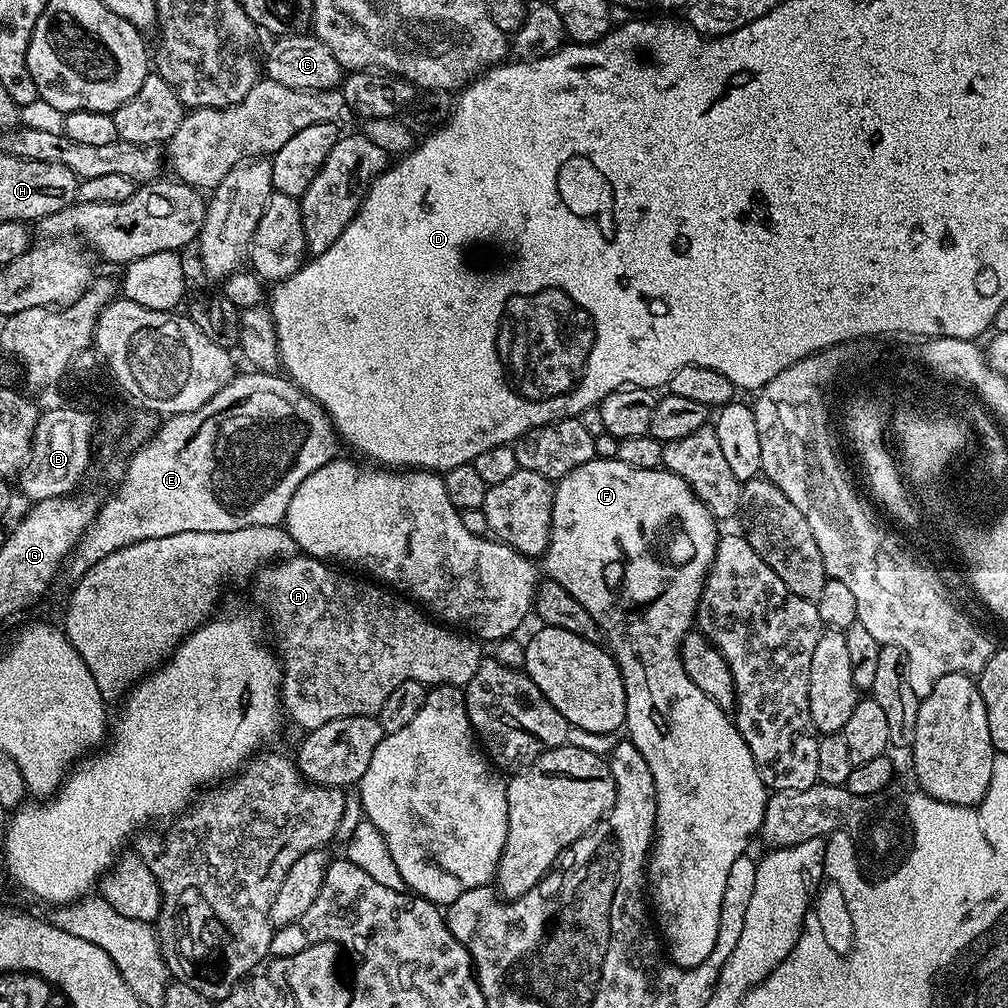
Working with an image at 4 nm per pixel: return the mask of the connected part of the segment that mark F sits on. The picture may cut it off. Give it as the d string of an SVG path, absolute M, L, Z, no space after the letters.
M594 459L570 470L570 474L555 481L555 486L552 533L548 550L542 557L545 572L543 575L561 584L570 594L574 594L574 598L578 598L578 602L582 602L582 606L586 606L586 614L590 614L590 618L598 622L606 644L608 640L607 647L611 651L612 659L620 668L626 690L626 736L634 746L638 746L642 758L646 758L646 766L650 766L650 774L654 774L656 787L656 830L646 865L646 888L650 893L651 907L658 917L658 932L662 937L667 959L679 968L693 968L706 962L706 958L710 958L710 954L716 951L718 922L722 918L722 894L726 894L726 878L730 878L730 866L734 866L734 858L749 851L748 843L751 842L752 835L755 837L760 831L770 795L769 789L765 788L758 774L758 766L754 766L754 754L750 754L750 746L746 746L742 734L736 729L735 719L706 694L702 694L698 686L694 686L680 661L680 644L684 641L684 635L693 631L696 607L704 589L704 580L708 577L708 571L714 562L718 521L710 514L707 506L696 497L690 485L678 474L669 472L663 466L638 470L634 466L626 466L626 462L617 459Z

